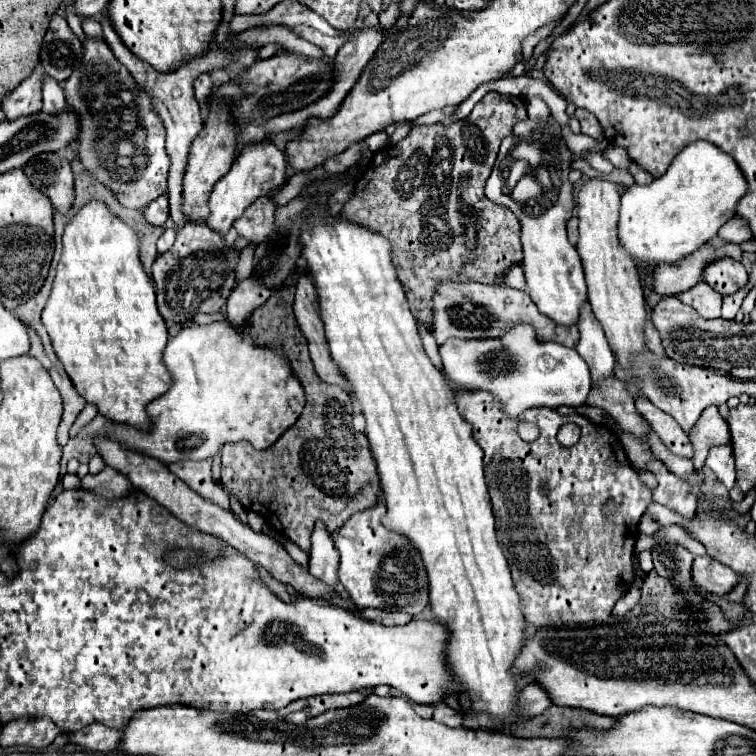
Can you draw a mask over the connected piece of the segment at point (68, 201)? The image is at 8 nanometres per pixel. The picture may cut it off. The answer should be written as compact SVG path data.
M45 152L25 164L25 174L35 188L45 192L59 214L67 214L73 206L73 174L71 166L57 152Z

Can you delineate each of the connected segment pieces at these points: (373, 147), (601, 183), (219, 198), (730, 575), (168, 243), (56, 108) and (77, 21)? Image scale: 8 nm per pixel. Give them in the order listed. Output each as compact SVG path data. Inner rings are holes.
M375 132L371 138L365 140L365 144L369 146L371 152L379 152L387 144L387 134L385 132Z
M589 180L579 192L579 244L577 252L585 268L585 280L589 290L589 304L593 314L601 322L605 336L611 344L615 358L623 368L629 368L633 354L645 350L643 324L647 320L643 290L637 268L631 256L621 248L617 236L619 222L619 186L605 180Z
M265 140L265 144L253 144L253 148L245 148L245 152L241 152L241 160L235 160L233 168L215 184L209 198L211 214L205 220L205 224L215 232L225 234L247 206L251 206L259 196L267 196L271 190L277 190L285 184L285 170L285 154L277 150L277 146L271 140Z
M697 556L691 568L691 576L695 582L695 588L709 592L709 594L727 594L737 582L739 576L721 562L709 558L709 556Z
M167 228L167 230L161 234L161 238L157 240L157 250L159 250L159 254L167 252L167 250L173 246L173 242L175 242L175 228Z
M45 76L43 78L43 110L53 114L53 112L61 112L61 108L67 108L63 88L59 86L57 80L53 80L51 76Z
M70 12L66 20L74 34L81 40L81 42L84 42L86 35L81 26L82 20L78 17L78 15L74 12Z

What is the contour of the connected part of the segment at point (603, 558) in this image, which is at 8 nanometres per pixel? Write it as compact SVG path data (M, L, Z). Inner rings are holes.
M457 388L455 390L455 402L459 406L459 414L473 426L473 436L477 440L477 444L483 448L485 452L485 478L487 478L487 486L489 486L489 494L491 494L491 502L493 502L493 512L495 512L495 528L497 528L497 536L499 536L499 544L503 546L503 552L509 560L509 568L511 568L511 576L513 576L513 582L515 582L515 590L521 598L521 610L523 610L523 616L529 624L537 626L537 628L543 628L547 624L555 624L555 626L565 626L565 624L601 624L605 622L609 616L611 616L611 610L615 606L615 602L625 594L627 588L631 588L631 582L633 582L633 546L635 546L635 538L637 538L637 524L639 524L639 518L643 516L643 512L647 510L647 506L653 502L651 494L653 490L647 488L641 480L639 480L639 472L629 464L627 456L625 456L625 450L621 448L621 440L619 436L609 430L607 426L603 424L595 424L591 422L589 418L585 416L579 416L579 414L569 414L569 416L561 416L557 410L553 408L531 408L529 412L523 412L517 420L509 420L509 416L505 416L505 412L501 412L501 402L491 396L489 392L469 392L467 388ZM525 420L525 422L535 422L541 430L541 436L539 440L535 442L525 442L519 438L517 434L517 424ZM567 422L573 422L581 428L581 438L577 444L573 444L571 448L565 448L557 442L557 430L567 424ZM541 484L547 484L549 486L549 496L541 496L539 492L539 486ZM607 500L613 500L615 502L615 512L611 516L603 516L601 514L601 506L607 502Z

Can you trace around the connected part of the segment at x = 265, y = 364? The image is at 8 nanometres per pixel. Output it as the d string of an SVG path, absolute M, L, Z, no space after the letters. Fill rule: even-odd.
M227 320L205 326L183 326L179 334L167 342L163 360L173 376L173 386L169 388L169 392L165 392L147 406L147 414L153 420L151 432L139 432L137 428L131 428L127 424L113 424L109 436L165 464L179 460L205 460L215 456L221 450L221 446L241 440L255 446L255 450L265 450L287 428L293 426L293 422L299 418L305 406L305 392L299 380L293 376L289 360L285 360L285 352L257 348L253 340L243 340L241 332Z

